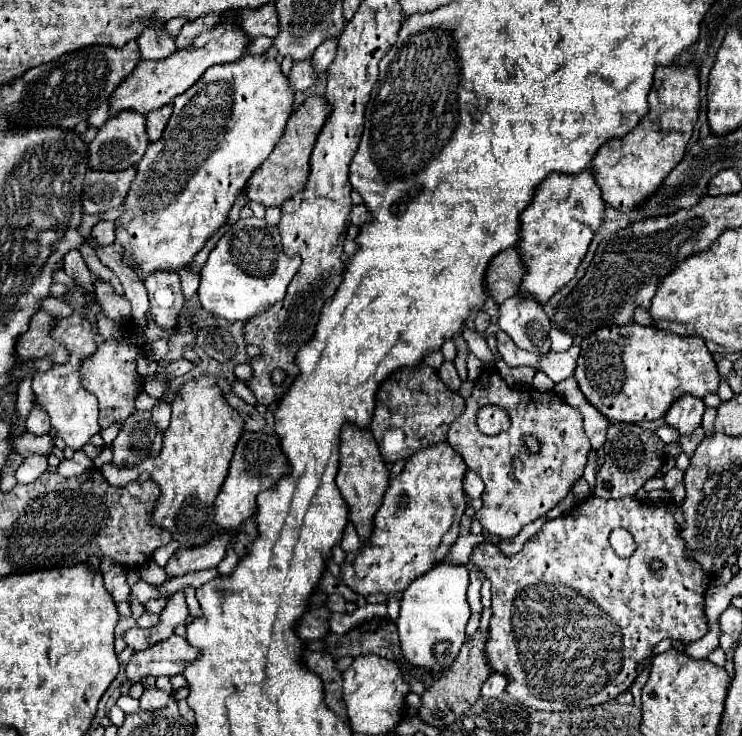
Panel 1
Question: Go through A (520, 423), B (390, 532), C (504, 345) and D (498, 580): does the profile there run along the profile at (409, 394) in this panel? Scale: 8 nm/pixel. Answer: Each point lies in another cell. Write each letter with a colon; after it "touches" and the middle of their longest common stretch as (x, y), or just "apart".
A: touches (455, 419)
B: touches (426, 447)
C: apart
D: apart

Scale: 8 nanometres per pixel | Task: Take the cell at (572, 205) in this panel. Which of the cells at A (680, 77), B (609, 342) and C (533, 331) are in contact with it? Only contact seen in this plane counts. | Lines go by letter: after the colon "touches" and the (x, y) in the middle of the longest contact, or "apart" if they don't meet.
A: touches (597, 185)
B: apart
C: touches (531, 298)

